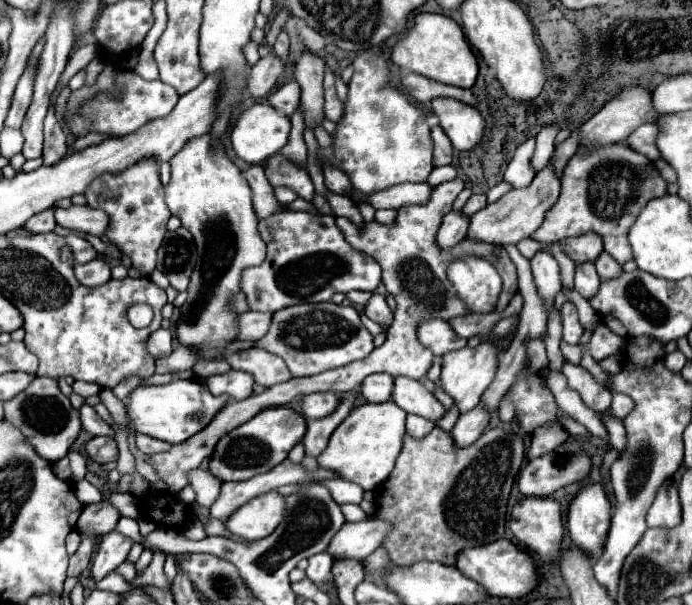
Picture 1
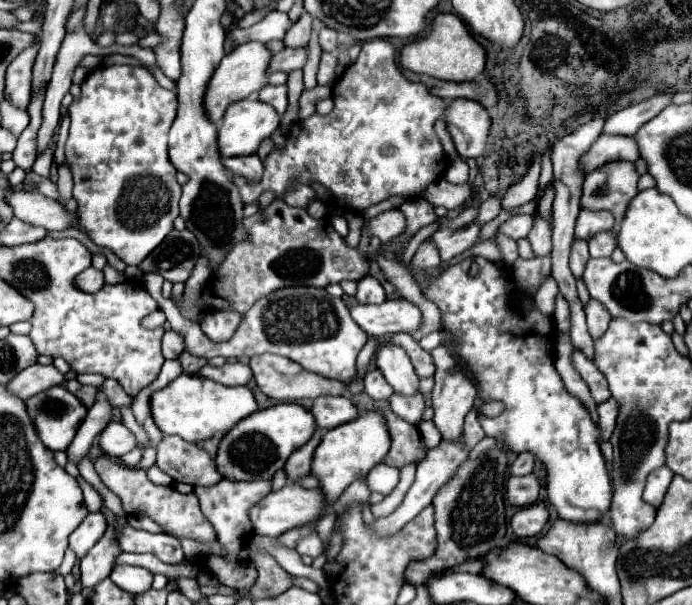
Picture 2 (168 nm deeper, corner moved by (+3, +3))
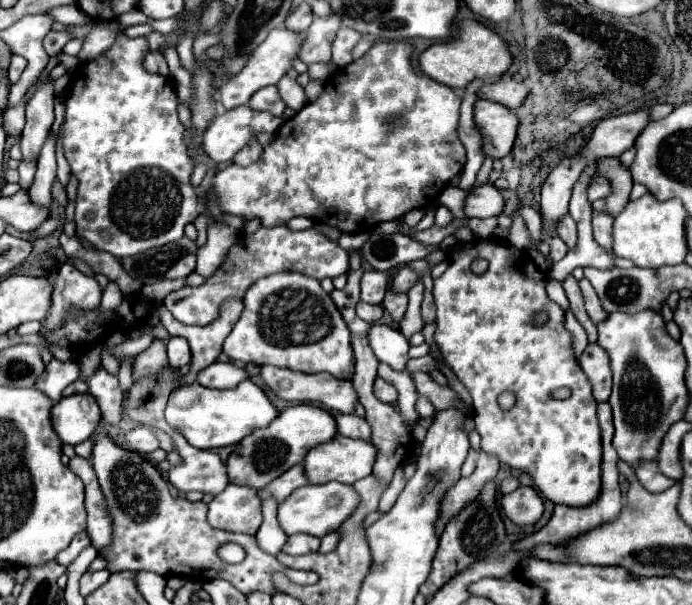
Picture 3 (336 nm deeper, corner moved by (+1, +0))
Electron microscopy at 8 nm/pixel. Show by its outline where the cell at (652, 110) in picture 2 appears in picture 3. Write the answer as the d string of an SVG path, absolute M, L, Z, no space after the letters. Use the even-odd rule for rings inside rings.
M638 110L598 122L588 146L582 150L590 162L596 162L602 156L622 156L628 148L634 146L634 140L648 124L648 112Z

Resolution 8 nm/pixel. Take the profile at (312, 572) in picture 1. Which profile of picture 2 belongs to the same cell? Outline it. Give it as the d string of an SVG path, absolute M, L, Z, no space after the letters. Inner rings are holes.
M306 537L306 541L298 543L296 551L302 553L302 555L310 555L312 559L316 559L316 557L320 557L324 553L324 545L322 545L320 537Z

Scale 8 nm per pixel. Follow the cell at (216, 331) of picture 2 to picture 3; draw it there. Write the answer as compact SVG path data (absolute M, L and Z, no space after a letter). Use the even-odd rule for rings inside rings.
M230 298L220 306L220 316L214 322L210 322L206 326L188 326L188 324L180 324L180 320L176 320L168 312L168 308L160 306L162 326L170 332L170 336L186 338L190 344L190 350L192 350L190 372L182 378L184 384L194 382L196 374L202 368L206 368L218 360L218 356L222 352L224 338L232 332L242 310L244 310L244 302L240 298Z

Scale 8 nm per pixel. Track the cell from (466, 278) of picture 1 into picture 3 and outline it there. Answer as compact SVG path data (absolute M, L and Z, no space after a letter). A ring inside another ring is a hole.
M474 238L458 248L456 244L450 248L448 268L438 280L434 280L432 294L436 302L434 340L440 346L444 362L472 396L474 422L476 432L482 436L482 450L496 454L502 464L530 474L538 490L554 504L592 504L600 492L602 460L596 400L592 396L590 380L574 356L572 334L564 328L564 310L546 296L546 274L542 274L526 250L506 244L504 240ZM474 258L486 258L490 262L488 270L480 276L470 270ZM540 310L550 316L544 328L532 324L532 316ZM560 386L568 386L572 396L566 400L550 398L550 392ZM506 390L516 394L516 404L510 410L502 410L498 404L498 396Z

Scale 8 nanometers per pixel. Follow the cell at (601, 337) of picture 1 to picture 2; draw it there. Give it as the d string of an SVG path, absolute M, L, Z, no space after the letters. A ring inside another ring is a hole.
M590 299L588 307L586 307L586 319L588 319L588 331L590 331L592 339L602 337L610 325L610 315L594 299Z

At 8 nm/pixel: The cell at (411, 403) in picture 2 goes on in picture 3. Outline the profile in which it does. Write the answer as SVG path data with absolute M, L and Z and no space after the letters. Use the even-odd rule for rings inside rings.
M378 364L378 376L388 380L392 386L396 386L398 390L398 406L400 406L400 412L404 418L410 418L410 420L416 420L416 412L414 412L414 402L416 402L416 388L412 384L412 378L408 372L398 372L394 368L390 368L388 364Z

